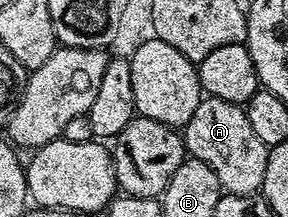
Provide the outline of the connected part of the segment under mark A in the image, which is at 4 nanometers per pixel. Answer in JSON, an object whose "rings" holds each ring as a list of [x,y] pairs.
{"rings":[[[203,97],[192,121],[184,128],[186,150],[204,165],[209,165],[212,173],[220,181],[227,195],[258,195],[264,181],[264,169],[268,169],[270,148],[256,137],[245,110],[237,103]]]}

